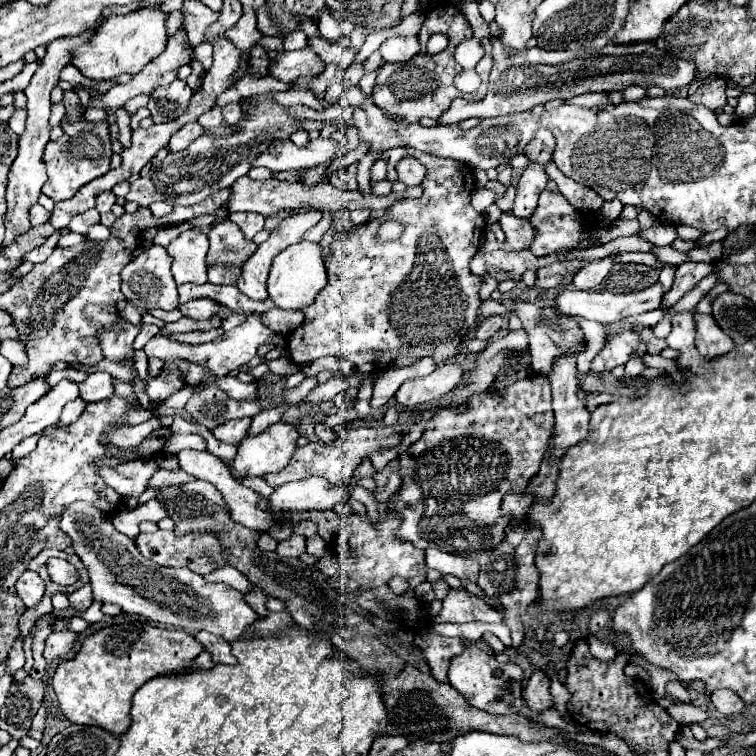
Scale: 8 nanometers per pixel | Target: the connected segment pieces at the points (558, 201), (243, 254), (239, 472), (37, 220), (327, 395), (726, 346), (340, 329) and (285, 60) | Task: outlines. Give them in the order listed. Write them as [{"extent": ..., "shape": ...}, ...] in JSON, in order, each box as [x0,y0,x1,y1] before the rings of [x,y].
[{"extent":[529,190,591,256],"shape":[[[543,190],[539,196],[539,204],[529,222],[535,228],[535,240],[531,242],[529,248],[535,256],[547,256],[559,250],[575,250],[581,240],[591,236],[589,226],[581,226],[581,220],[577,218],[577,210],[559,192]]]},{"extent":[207,220,257,266],"shape":[[[231,220],[217,222],[209,230],[209,242],[211,242],[211,252],[207,254],[207,264],[235,264],[243,266],[243,262],[257,250],[257,246],[249,246],[245,236],[241,234],[239,226]]]},{"extent":[231,422,299,478],"shape":[[[277,422],[259,436],[245,436],[231,462],[233,478],[263,478],[279,472],[297,450],[299,430],[293,424]]]},{"extent":[29,204,51,226],"shape":[[[39,204],[33,206],[29,214],[31,214],[31,224],[33,224],[33,226],[39,226],[39,224],[43,224],[43,222],[47,222],[47,220],[51,218],[51,212],[47,212],[47,210],[45,210],[43,206],[39,206]]]},{"extent":[299,378,349,404],"shape":[[[331,378],[329,382],[325,382],[325,384],[319,384],[305,400],[301,400],[299,404],[321,404],[321,402],[329,402],[329,400],[333,400],[335,396],[339,396],[345,388],[347,388],[349,384],[347,384],[347,380],[345,378]]]},{"extent":[695,314,735,360],"shape":[[[695,314],[695,328],[697,328],[695,346],[709,360],[727,354],[735,346],[733,340],[717,326],[711,314]]]},{"extent":[287,152,487,372],"shape":[[[415,152],[415,158],[419,158],[419,162],[427,168],[427,176],[421,182],[423,196],[419,200],[397,200],[395,206],[391,206],[381,218],[381,222],[399,220],[405,224],[405,232],[399,240],[379,242],[375,238],[381,224],[379,220],[369,220],[347,234],[335,236],[331,244],[331,258],[325,262],[329,282],[319,296],[315,296],[313,304],[303,308],[309,322],[301,324],[287,338],[289,356],[295,364],[305,366],[323,356],[347,360],[359,372],[385,370],[397,360],[397,356],[431,356],[437,364],[443,364],[453,358],[445,356],[445,346],[459,344],[475,326],[481,304],[481,276],[469,270],[469,262],[479,252],[487,222],[471,206],[471,192],[475,188],[473,170],[451,158],[437,158],[421,152]]]},{"extent":[269,46,325,82],"shape":[[[309,46],[295,52],[279,52],[269,64],[269,74],[281,82],[293,82],[299,76],[321,74],[323,70],[325,62]]]}]

